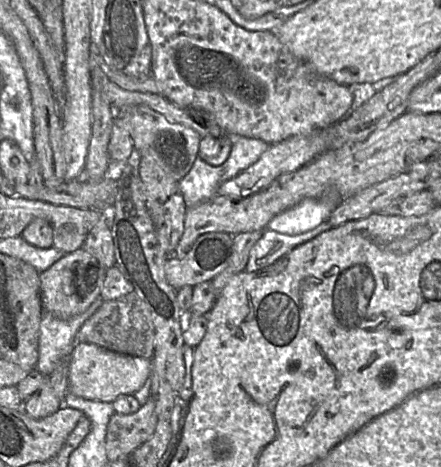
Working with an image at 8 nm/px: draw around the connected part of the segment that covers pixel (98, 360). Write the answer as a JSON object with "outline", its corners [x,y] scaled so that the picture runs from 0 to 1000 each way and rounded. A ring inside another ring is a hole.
{"outline":[[[177,734],[159,767],[154,837],[190,854],[256,863],[270,848],[302,846],[320,833],[342,799],[342,769],[263,756],[211,734]]]}

